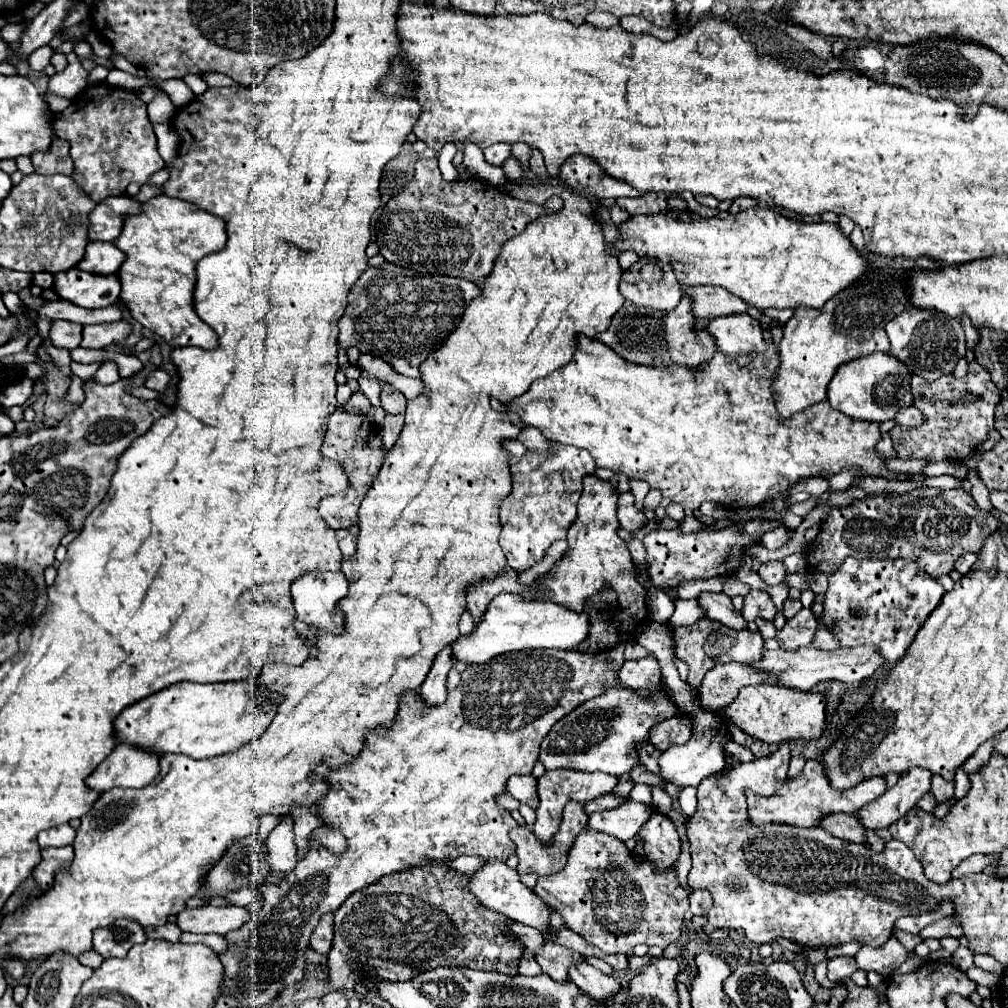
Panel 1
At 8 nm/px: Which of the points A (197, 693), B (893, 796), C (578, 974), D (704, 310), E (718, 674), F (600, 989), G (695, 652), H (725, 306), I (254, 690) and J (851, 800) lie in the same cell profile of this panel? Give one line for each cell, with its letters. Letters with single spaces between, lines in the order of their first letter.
A I
B
C F
D H
E
G
J

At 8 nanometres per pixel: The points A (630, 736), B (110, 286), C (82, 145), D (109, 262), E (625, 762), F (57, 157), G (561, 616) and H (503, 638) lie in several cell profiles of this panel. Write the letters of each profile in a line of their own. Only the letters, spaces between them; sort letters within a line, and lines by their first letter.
A E
B
C
D
F
G H

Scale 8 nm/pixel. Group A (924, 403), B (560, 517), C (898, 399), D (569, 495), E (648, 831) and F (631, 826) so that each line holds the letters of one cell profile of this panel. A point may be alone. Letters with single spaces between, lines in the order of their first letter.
A
B D
C
E
F

